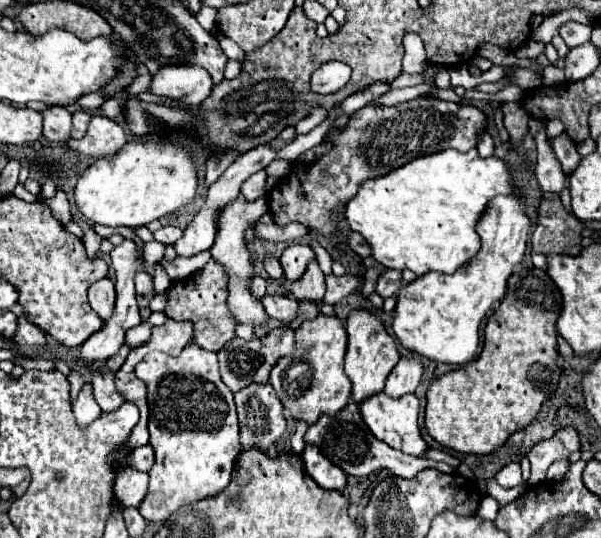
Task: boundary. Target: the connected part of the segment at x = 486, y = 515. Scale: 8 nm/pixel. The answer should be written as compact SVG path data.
M484 496L478 510L476 510L476 514L484 520L494 520L496 514L498 514L498 508L500 508L500 504L492 496Z

